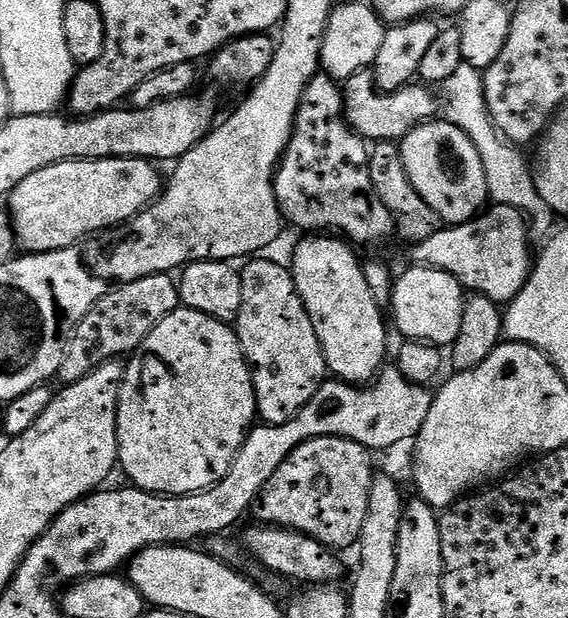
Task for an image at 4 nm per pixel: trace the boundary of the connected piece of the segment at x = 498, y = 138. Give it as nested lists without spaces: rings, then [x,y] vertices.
[[[465,62],[457,65],[454,73],[441,85],[441,107],[445,112],[446,122],[457,125],[457,129],[461,129],[461,133],[465,133],[465,137],[469,137],[469,141],[473,141],[485,169],[485,181],[490,202],[495,205],[509,205],[513,209],[517,209],[519,214],[527,220],[530,230],[534,234],[536,231],[537,234],[546,236],[552,230],[552,211],[535,188],[535,176],[529,166],[528,156],[526,159],[519,152],[522,150],[516,144],[508,143],[496,129],[495,122],[491,120],[491,114],[485,105],[483,72],[473,69],[473,65]]]

